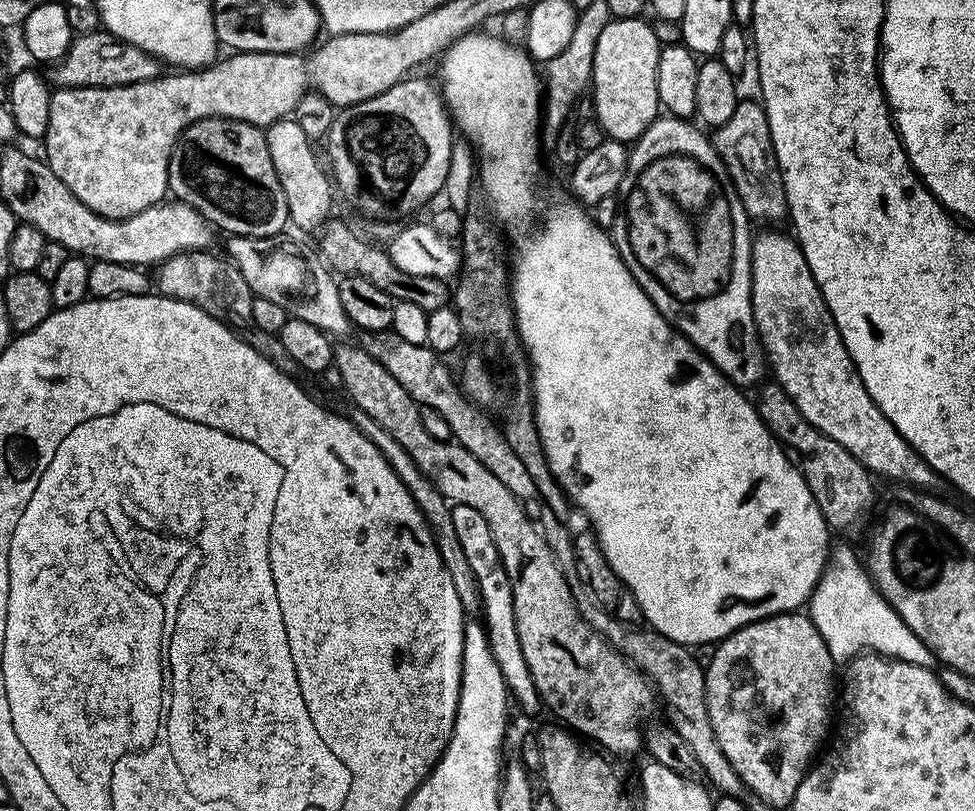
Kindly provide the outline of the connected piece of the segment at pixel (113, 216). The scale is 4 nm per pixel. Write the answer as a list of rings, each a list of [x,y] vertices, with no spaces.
[[[236,52],[229,56],[232,56],[229,60],[220,58],[199,70],[176,74],[180,76],[160,74],[137,84],[120,84],[117,88],[60,88],[53,91],[50,122],[42,138],[48,168],[54,170],[78,202],[107,220],[122,221],[147,208],[155,208],[169,195],[168,163],[172,149],[191,124],[221,116],[267,129],[291,117],[299,105],[302,89],[300,76],[296,73],[297,53]]]

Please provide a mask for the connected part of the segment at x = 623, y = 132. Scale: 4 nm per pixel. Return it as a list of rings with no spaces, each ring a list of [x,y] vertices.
[[[612,18],[598,35],[590,79],[590,92],[596,99],[595,119],[611,139],[635,142],[657,119],[661,111],[658,98],[658,58],[662,41],[644,18]]]

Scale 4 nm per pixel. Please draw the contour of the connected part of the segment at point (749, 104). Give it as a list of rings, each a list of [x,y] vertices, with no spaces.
[[[756,98],[741,99],[734,106],[734,114],[730,114],[730,118],[726,118],[726,122],[711,133],[710,141],[723,164],[734,195],[744,203],[744,211],[749,217],[763,216],[766,220],[785,219],[788,196],[784,192],[783,182],[780,181],[774,142],[770,138],[770,122],[763,103]]]

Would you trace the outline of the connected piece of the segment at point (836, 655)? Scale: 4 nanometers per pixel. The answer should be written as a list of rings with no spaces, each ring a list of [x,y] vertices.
[[[848,544],[831,545],[824,572],[812,591],[806,612],[818,634],[822,634],[826,650],[830,650],[832,659],[837,662],[854,660],[861,654],[875,654],[923,668],[937,667],[938,661],[932,651],[912,633],[888,599],[876,589],[862,560]]]

